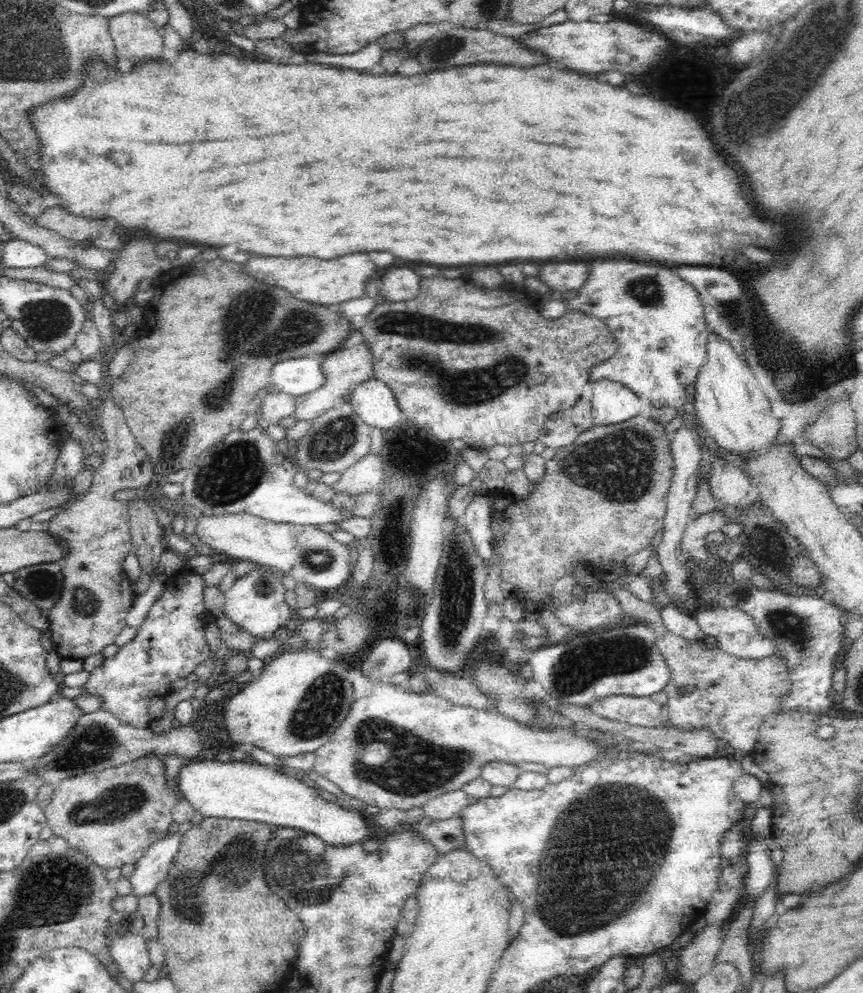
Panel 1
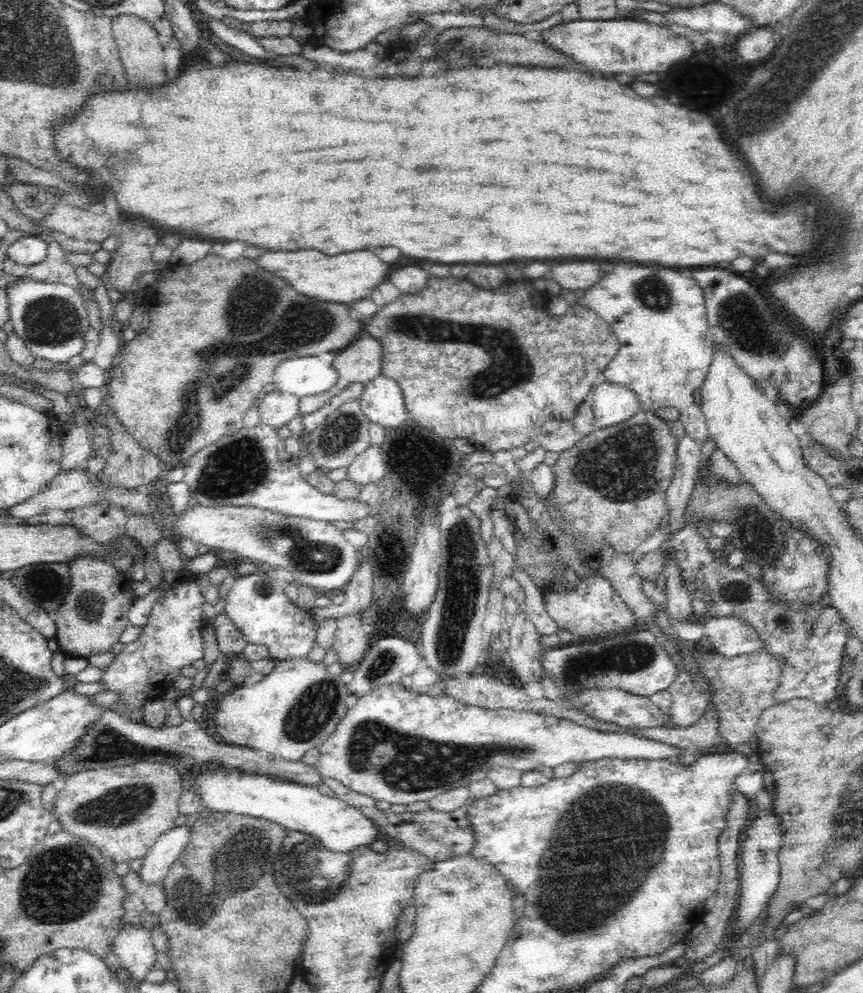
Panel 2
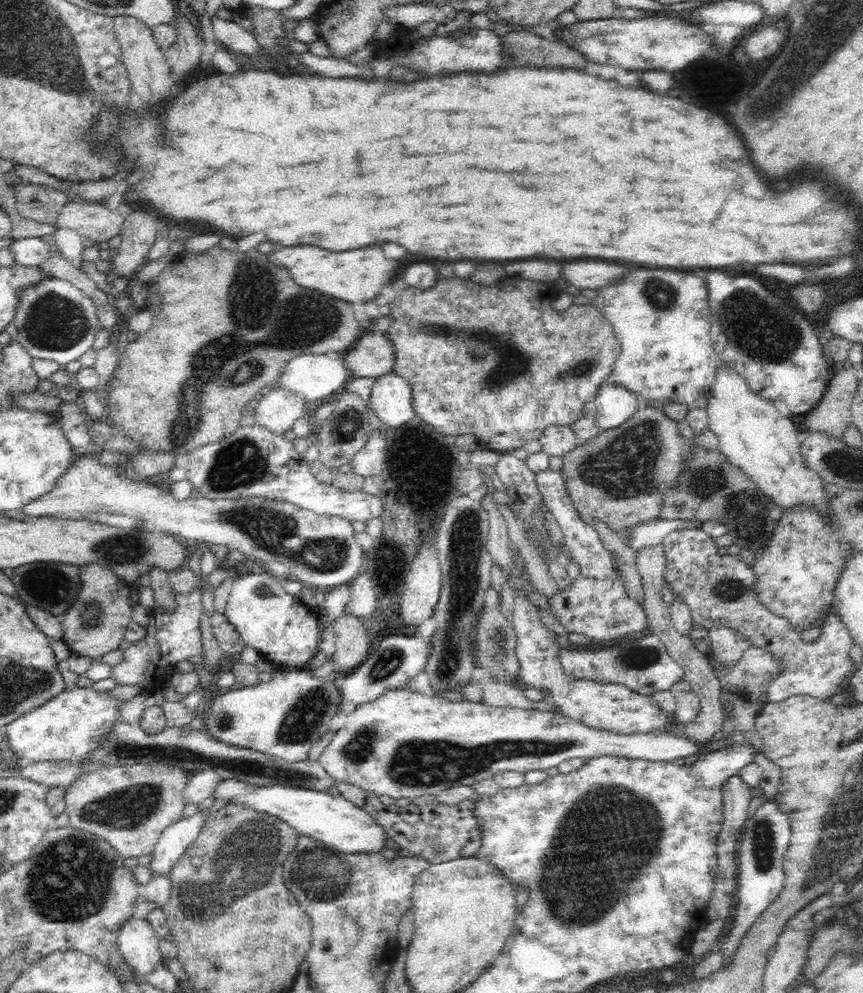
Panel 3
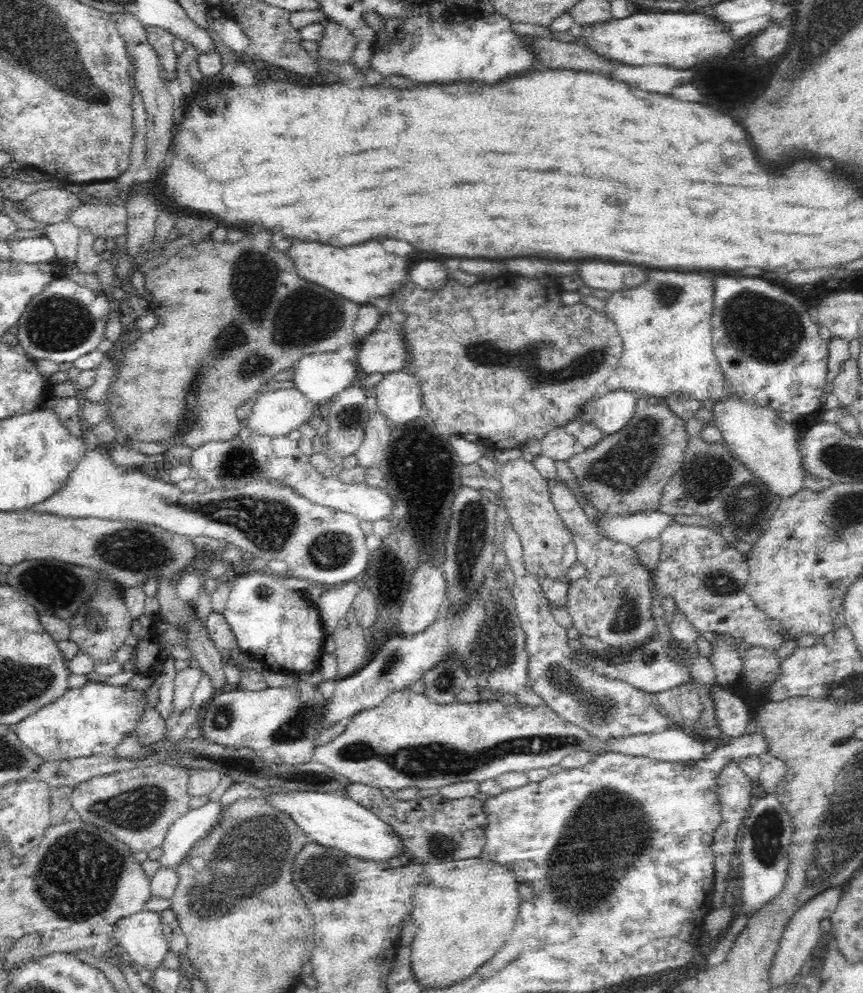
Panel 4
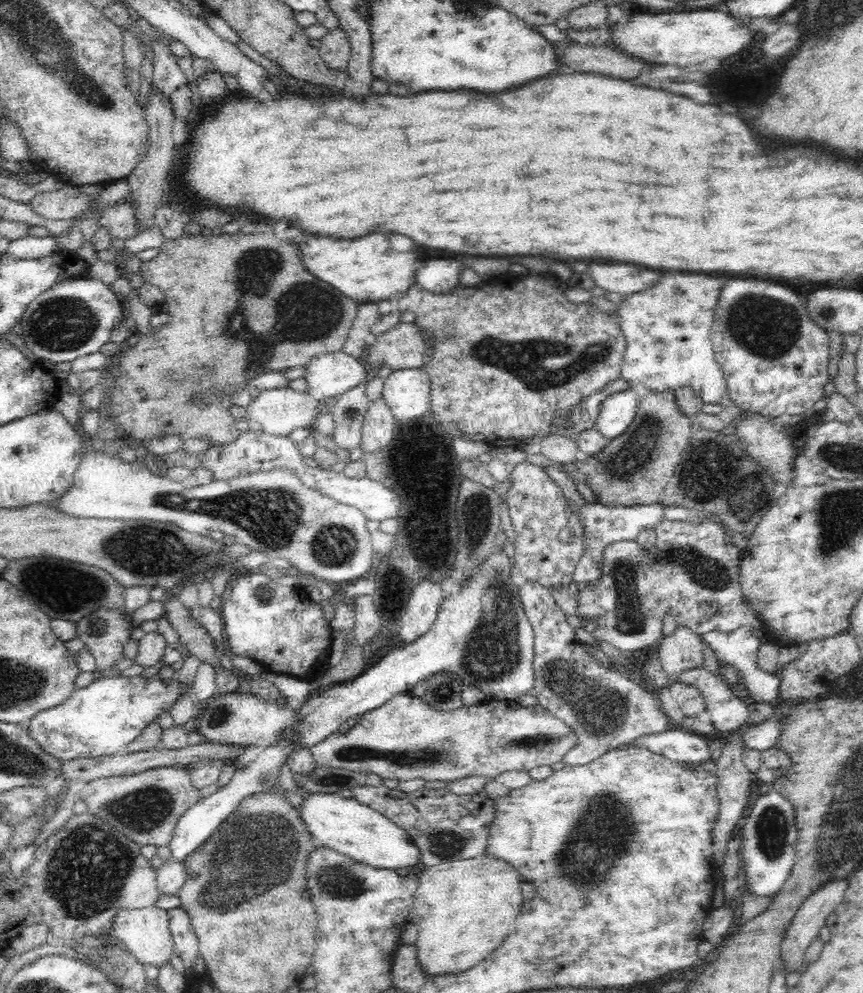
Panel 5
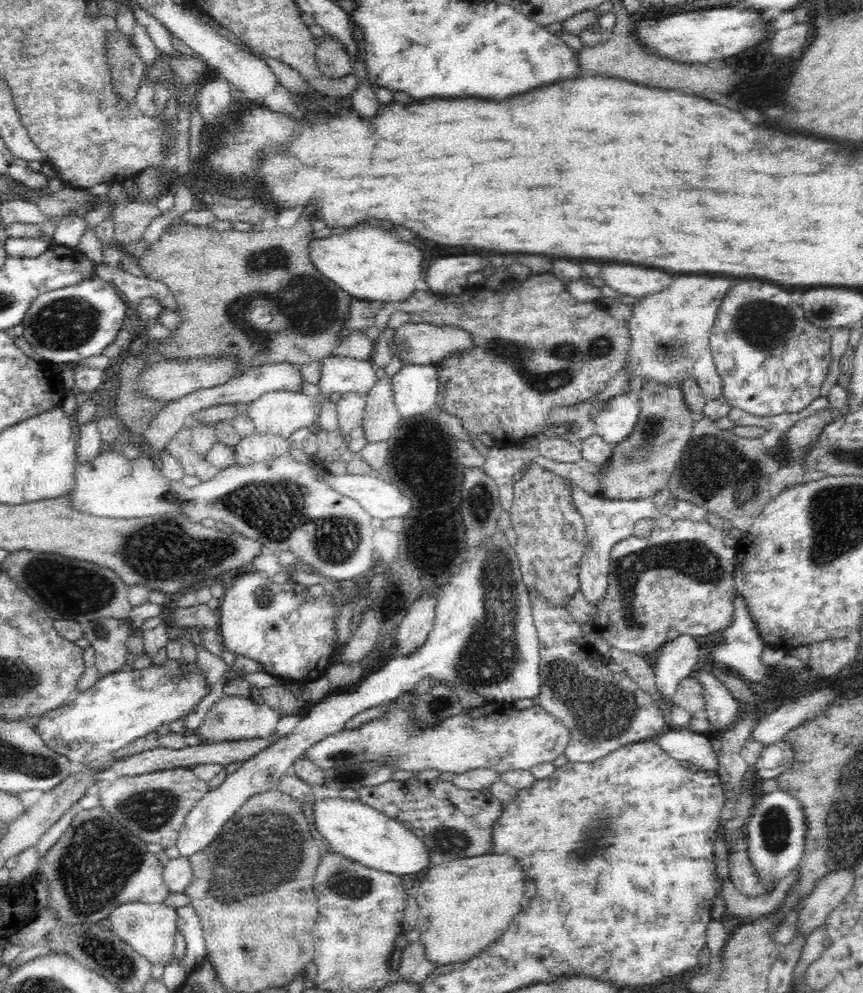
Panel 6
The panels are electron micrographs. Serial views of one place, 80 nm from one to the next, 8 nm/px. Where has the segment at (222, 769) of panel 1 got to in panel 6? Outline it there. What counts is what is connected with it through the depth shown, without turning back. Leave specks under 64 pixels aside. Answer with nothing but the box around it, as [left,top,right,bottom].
[312,797,434,880]

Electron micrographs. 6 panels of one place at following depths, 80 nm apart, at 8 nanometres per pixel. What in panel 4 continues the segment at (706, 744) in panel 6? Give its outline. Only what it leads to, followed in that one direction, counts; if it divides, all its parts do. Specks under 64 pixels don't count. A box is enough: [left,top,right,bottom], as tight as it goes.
[314,689,704,792]

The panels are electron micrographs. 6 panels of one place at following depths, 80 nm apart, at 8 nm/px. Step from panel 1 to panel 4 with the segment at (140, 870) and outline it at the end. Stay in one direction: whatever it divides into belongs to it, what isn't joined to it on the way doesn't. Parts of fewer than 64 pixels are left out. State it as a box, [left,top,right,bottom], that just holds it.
[159,801,228,868]

